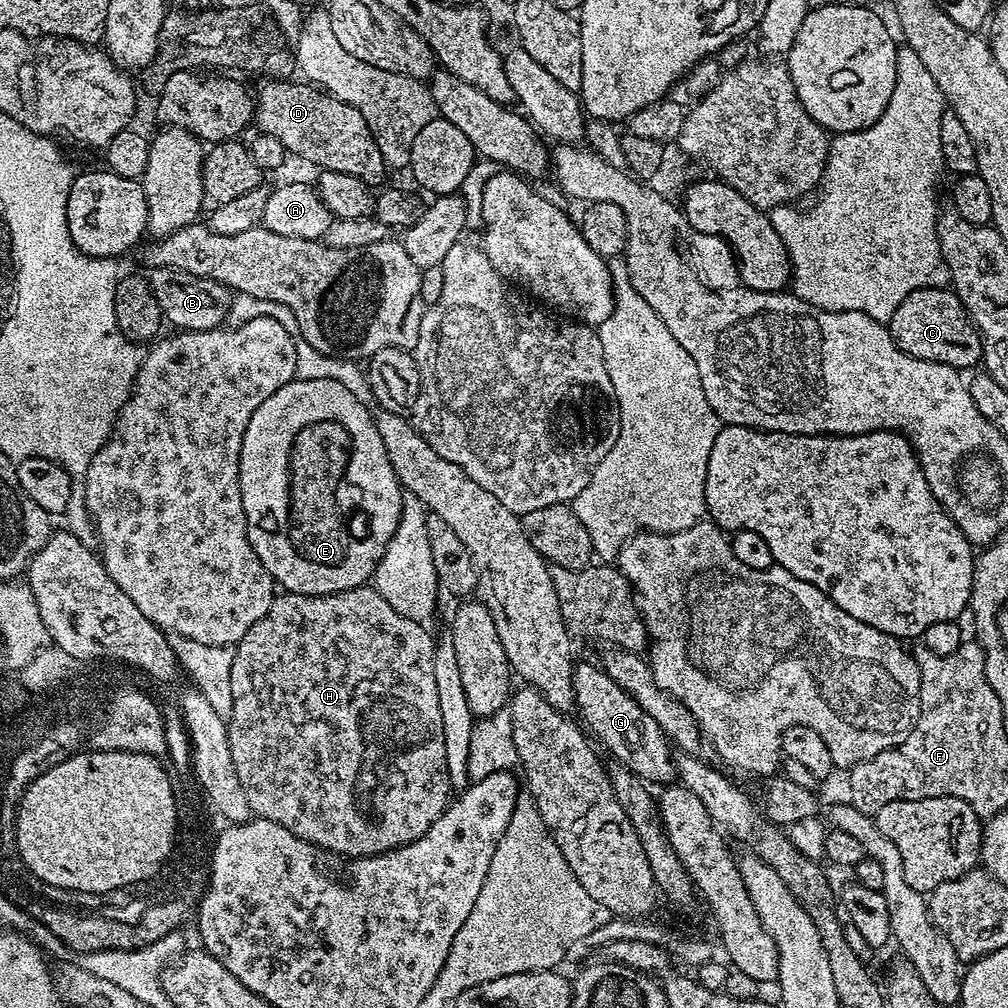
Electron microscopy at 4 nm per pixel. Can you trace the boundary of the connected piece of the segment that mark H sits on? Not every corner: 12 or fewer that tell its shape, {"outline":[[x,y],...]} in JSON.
{"outline":[[372,586],[234,645],[253,813],[347,858],[450,803],[434,636]]}

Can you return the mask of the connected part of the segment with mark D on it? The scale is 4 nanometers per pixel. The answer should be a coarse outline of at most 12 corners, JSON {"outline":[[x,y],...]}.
{"outline":[[268,78],[254,124],[316,170],[370,186],[386,165],[354,106]]}

